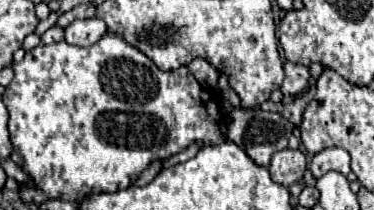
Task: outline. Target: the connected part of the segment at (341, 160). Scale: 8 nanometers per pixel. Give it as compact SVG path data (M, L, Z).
M325 148L323 152L315 154L311 160L311 172L315 178L321 178L325 172L341 172L343 176L347 176L351 172L349 168L349 154L341 148Z

